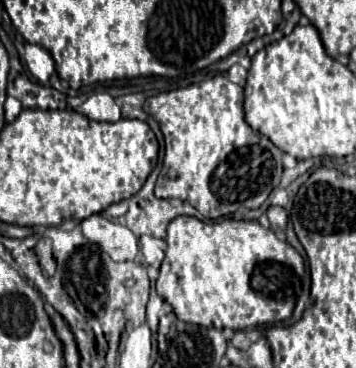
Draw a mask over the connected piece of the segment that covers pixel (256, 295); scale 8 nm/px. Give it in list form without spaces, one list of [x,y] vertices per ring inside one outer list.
[[[175,217],[167,227],[165,241],[167,249],[157,279],[157,293],[173,307],[181,321],[237,331],[291,317],[295,301],[301,295],[301,277],[305,273],[303,257],[287,241],[279,241],[271,229],[261,227],[259,221],[199,221],[195,217]]]

